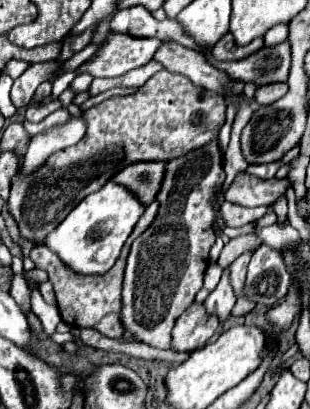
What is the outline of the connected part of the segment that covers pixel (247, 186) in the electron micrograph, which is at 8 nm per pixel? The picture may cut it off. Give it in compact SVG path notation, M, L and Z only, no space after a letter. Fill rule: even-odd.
M240 173L226 191L224 199L242 207L260 207L260 205L272 207L286 193L288 187L292 187L290 179L262 181Z

